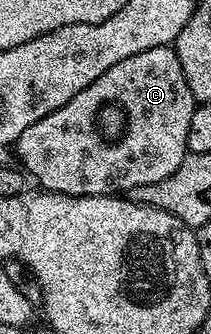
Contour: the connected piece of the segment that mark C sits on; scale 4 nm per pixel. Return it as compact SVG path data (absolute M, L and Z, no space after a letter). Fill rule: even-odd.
M161 46L160 48L148 48L148 52L136 52L136 56L128 56L128 60L120 60L120 64L112 64L112 68L108 68L108 72L104 72L96 80L92 80L92 84L88 84L88 88L84 88L76 96L72 96L72 100L68 100L68 104L64 104L60 108L56 108L56 112L52 112L48 116L44 116L40 120L36 120L36 124L32 124L32 128L24 128L22 135L18 137L16 143L16 158L20 163L21 169L25 171L31 179L34 178L39 187L49 190L51 194L67 194L73 198L83 198L84 196L122 196L127 192L133 192L136 188L147 186L148 184L156 184L160 180L164 180L168 176L172 176L172 172L176 172L176 168L180 168L180 164L186 159L188 153L186 145L188 144L188 126L192 124L192 112L195 108L194 97L188 88L188 80L184 76L184 68L180 68L180 60L178 53L170 46ZM105 106L126 106L126 114L130 117L130 123L126 126L126 142L109 142L102 135L102 130L98 127L98 113Z

